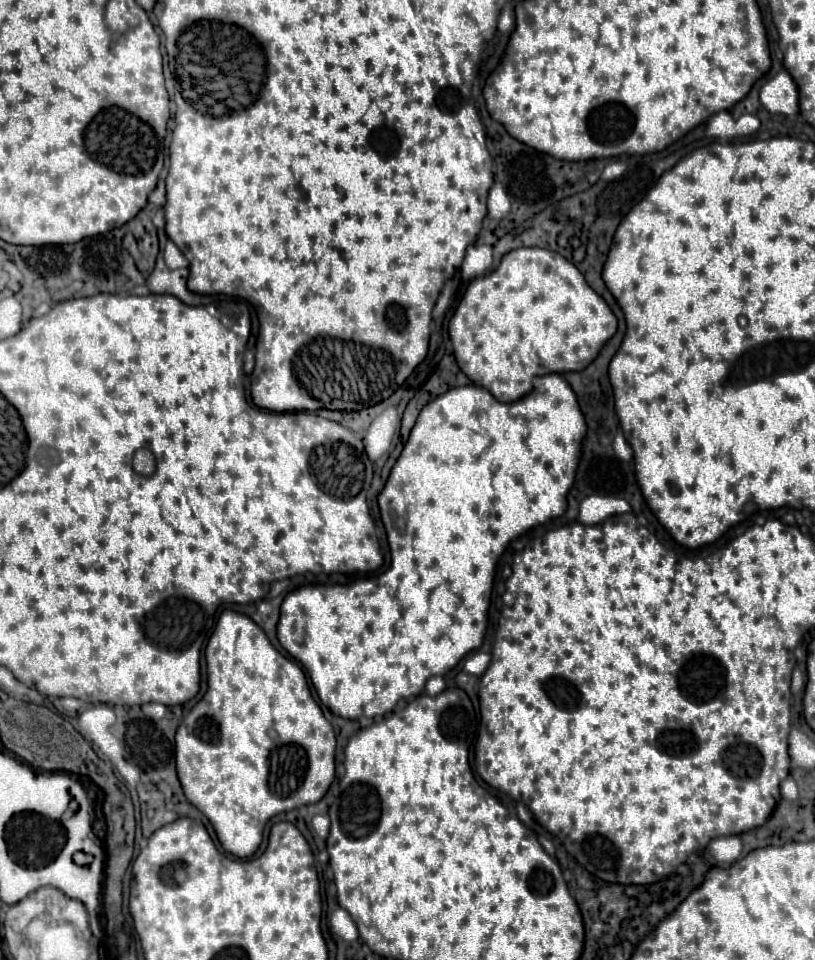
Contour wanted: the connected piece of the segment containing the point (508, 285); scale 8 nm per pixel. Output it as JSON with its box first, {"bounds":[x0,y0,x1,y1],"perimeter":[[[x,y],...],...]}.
{"bounds":[448,247,618,403],"perimeter":[[[522,247],[508,251],[492,273],[470,281],[448,323],[448,333],[456,363],[464,375],[472,383],[488,389],[498,401],[510,403],[532,391],[534,377],[582,371],[588,367],[602,345],[616,333],[616,327],[618,321],[608,303],[590,289],[582,273],[570,261],[548,249]]]}

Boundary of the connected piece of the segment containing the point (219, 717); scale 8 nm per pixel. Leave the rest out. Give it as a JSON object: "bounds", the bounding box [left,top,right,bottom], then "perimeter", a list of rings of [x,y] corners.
{"bounds":[176,609,336,859],"perimeter":[[[226,609],[222,611],[222,615],[218,617],[218,623],[216,623],[216,629],[212,633],[212,637],[208,639],[208,645],[206,645],[206,651],[204,651],[204,657],[206,657],[206,671],[208,671],[208,691],[206,695],[194,705],[194,709],[186,715],[186,719],[182,721],[180,729],[176,731],[176,769],[180,783],[182,783],[182,789],[184,789],[184,795],[186,799],[198,809],[202,811],[208,821],[212,823],[214,831],[216,831],[216,837],[218,841],[222,843],[222,847],[244,859],[244,857],[252,857],[256,853],[256,849],[260,847],[262,843],[262,831],[264,831],[264,825],[278,813],[284,813],[284,811],[292,811],[296,807],[302,807],[302,805],[310,805],[310,803],[318,803],[324,793],[328,791],[332,779],[335,777],[335,750],[336,750],[336,737],[334,737],[334,729],[332,725],[326,721],[326,717],[322,715],[322,709],[318,707],[318,703],[314,701],[312,693],[310,693],[310,687],[308,687],[308,681],[306,681],[306,675],[304,671],[300,669],[300,665],[288,657],[284,657],[280,651],[274,649],[274,645],[268,641],[266,633],[246,615],[242,613],[236,613],[232,609]]]}

